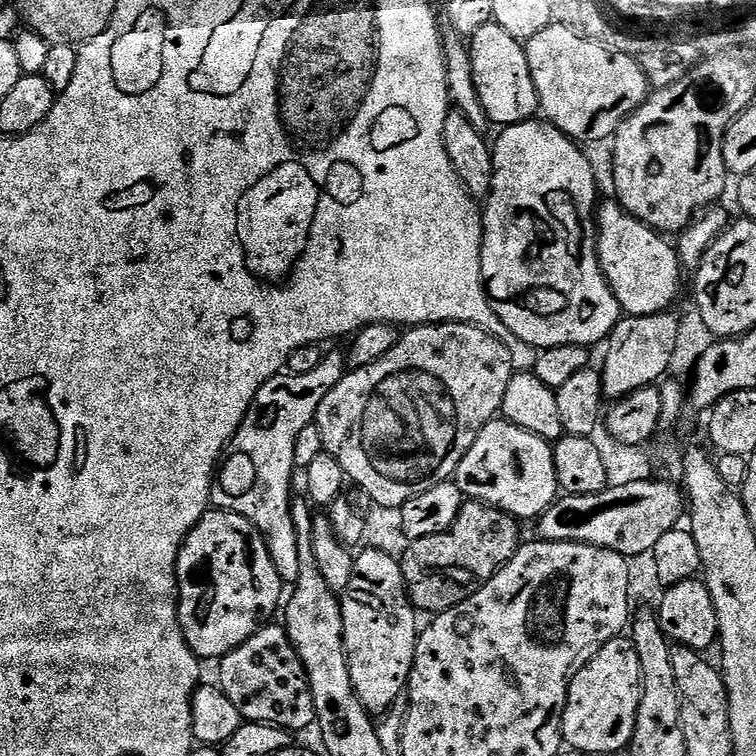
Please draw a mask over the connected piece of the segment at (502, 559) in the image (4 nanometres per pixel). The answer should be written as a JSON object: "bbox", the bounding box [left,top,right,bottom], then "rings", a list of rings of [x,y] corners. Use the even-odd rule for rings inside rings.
{"bbox":[399,500,522,614],"rings":[[[468,500],[450,530],[411,541],[399,561],[413,608],[421,613],[439,614],[466,602],[503,564],[514,558],[522,543],[519,527],[516,517],[501,508]]]}

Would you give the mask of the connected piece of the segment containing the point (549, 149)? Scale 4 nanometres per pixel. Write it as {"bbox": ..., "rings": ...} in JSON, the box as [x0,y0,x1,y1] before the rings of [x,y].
{"bbox":[480,118,622,350],"rings":[[[540,118],[509,124],[499,132],[500,137],[492,144],[492,192],[482,208],[484,245],[480,259],[484,293],[494,314],[522,342],[537,350],[565,348],[571,344],[593,346],[599,340],[607,341],[622,313],[598,258],[596,172],[583,152],[585,149]]]}

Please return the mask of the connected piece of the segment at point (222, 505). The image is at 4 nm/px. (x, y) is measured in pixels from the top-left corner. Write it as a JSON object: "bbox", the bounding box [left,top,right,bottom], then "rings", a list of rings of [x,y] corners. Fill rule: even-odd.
{"bbox":[211,351,345,586],"rings":[[[329,351],[324,360],[318,362],[318,370],[310,370],[310,374],[281,374],[270,378],[270,382],[266,382],[266,386],[258,390],[242,426],[238,426],[234,438],[229,442],[212,481],[211,503],[217,509],[242,514],[242,518],[249,520],[263,534],[270,550],[270,558],[274,562],[274,570],[278,570],[281,580],[288,586],[295,584],[298,578],[298,534],[292,517],[292,471],[296,468],[296,443],[307,428],[313,427],[322,398],[327,392],[334,390],[334,386],[338,386],[345,371],[345,353]]]}

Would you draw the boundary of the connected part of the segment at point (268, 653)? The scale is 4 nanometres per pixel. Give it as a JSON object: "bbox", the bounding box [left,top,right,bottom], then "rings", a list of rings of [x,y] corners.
{"bbox":[218,623,316,734],"rings":[[[265,623],[242,646],[228,652],[219,661],[218,686],[234,702],[241,721],[250,724],[273,724],[296,734],[316,723],[314,694],[310,694],[310,682],[298,658],[298,650],[290,642],[288,632],[279,623]]]}

